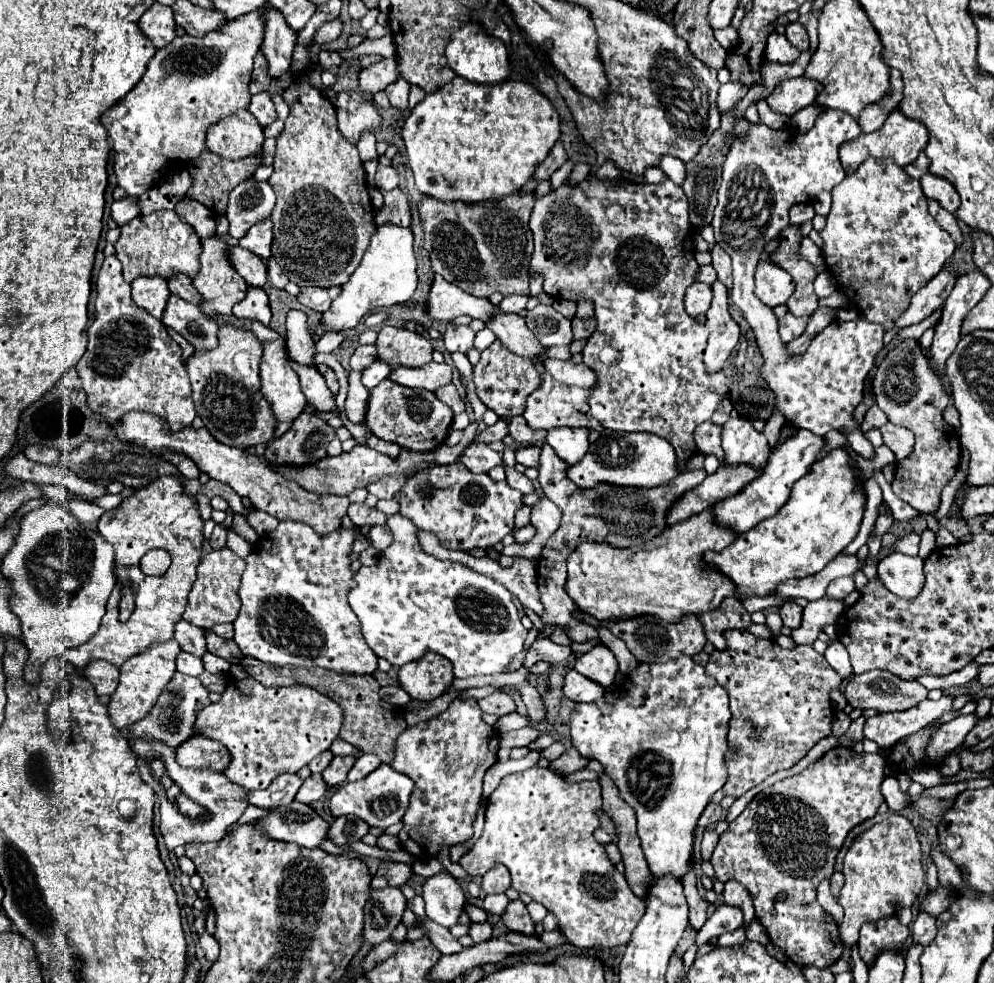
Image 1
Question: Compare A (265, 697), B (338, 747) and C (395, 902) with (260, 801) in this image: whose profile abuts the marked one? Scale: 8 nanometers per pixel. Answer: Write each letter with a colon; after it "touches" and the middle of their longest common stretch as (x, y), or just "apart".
A: touches (273, 780)
B: apart
C: apart

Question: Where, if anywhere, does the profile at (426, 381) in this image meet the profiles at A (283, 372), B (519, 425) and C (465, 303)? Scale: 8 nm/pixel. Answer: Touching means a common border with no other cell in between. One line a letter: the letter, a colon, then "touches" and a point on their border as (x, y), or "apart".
A: apart
B: apart
C: apart

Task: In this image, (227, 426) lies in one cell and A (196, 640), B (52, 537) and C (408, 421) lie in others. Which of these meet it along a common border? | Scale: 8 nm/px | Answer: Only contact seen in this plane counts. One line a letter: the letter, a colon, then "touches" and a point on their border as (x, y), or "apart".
A: apart
B: apart
C: apart

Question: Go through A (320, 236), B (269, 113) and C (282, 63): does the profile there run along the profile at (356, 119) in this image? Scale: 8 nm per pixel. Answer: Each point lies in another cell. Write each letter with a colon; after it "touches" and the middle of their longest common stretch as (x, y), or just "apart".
A: touches (339, 129)
B: apart
C: apart

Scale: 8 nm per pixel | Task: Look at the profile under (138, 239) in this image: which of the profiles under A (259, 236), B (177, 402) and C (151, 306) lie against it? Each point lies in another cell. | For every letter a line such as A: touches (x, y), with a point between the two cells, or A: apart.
A: apart
B: touches (121, 269)
C: touches (148, 276)

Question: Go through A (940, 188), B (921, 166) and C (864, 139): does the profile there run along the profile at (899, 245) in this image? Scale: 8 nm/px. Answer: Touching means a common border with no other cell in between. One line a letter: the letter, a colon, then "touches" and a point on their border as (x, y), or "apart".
A: touches (921, 190)
B: touches (910, 175)
C: touches (876, 157)

